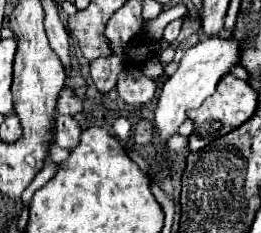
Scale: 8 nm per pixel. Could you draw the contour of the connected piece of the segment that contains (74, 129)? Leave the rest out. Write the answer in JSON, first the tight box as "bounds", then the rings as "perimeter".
{"bounds":[55,114,81,150],"perimeter":[[[59,114],[55,118],[55,136],[57,136],[57,146],[73,150],[79,144],[81,136],[81,126],[73,120],[73,116],[63,116]]]}

